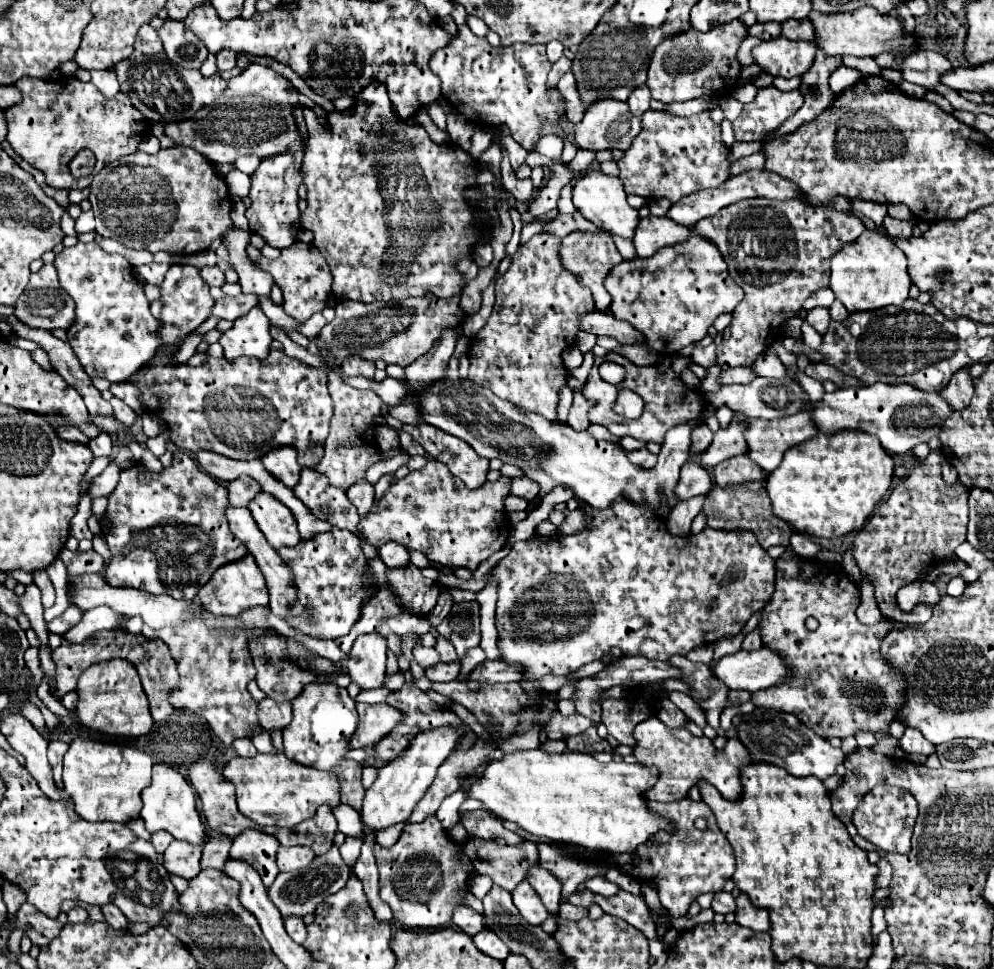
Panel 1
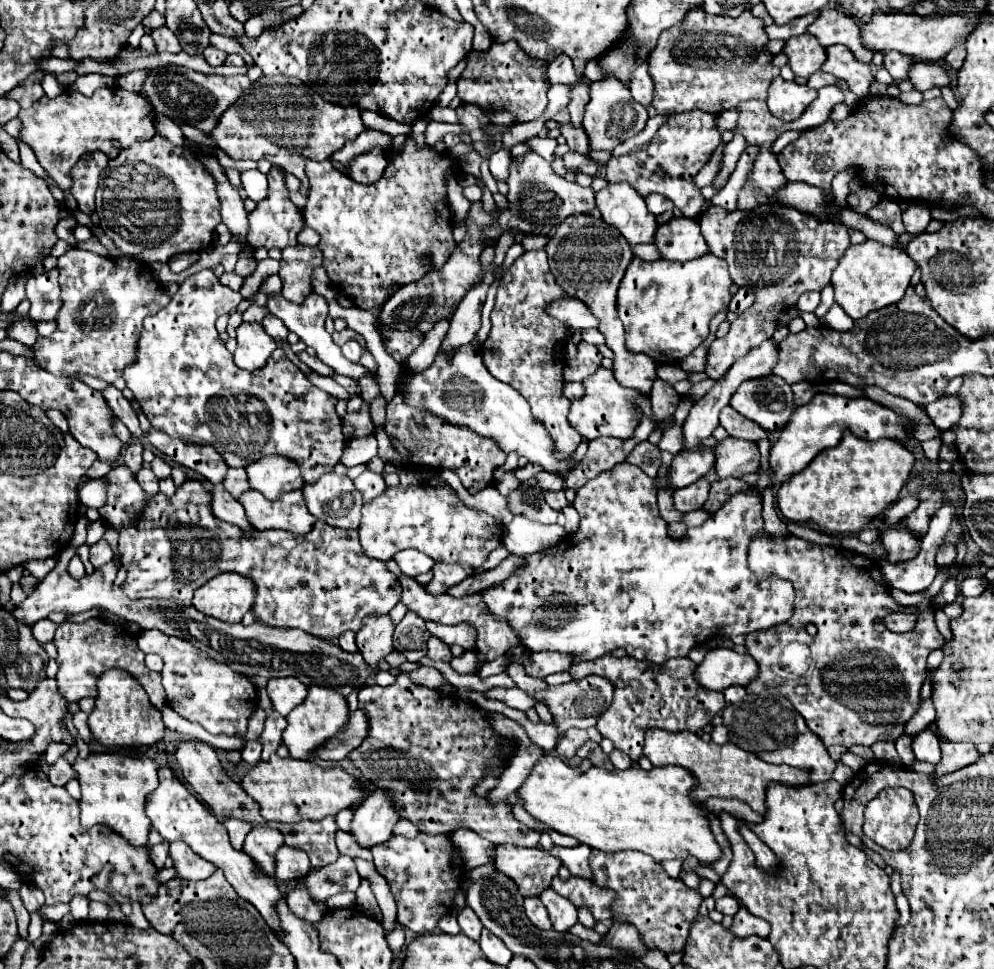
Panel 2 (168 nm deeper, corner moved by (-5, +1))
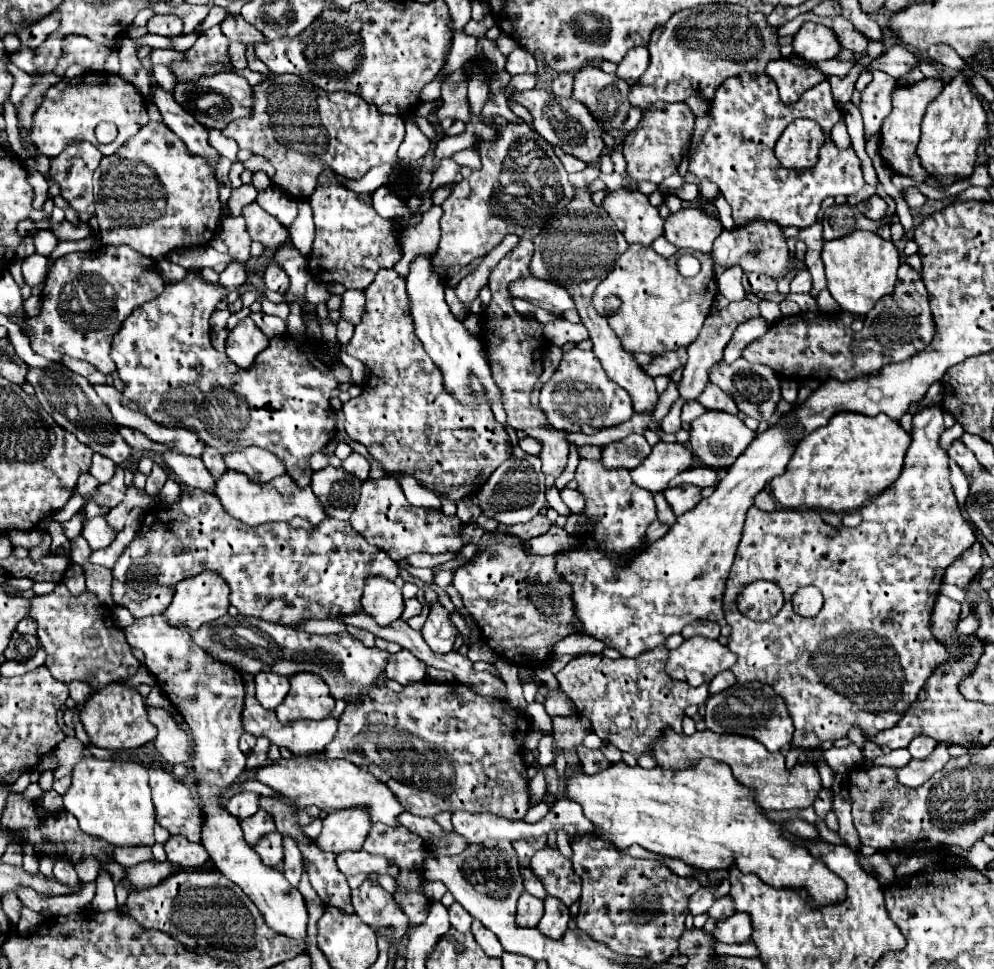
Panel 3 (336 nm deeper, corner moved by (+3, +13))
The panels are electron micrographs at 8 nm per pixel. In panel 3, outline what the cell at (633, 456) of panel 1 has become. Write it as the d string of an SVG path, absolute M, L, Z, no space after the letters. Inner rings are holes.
M630 435L622 443L614 441L602 447L602 465L608 469L634 469L650 453L642 435Z

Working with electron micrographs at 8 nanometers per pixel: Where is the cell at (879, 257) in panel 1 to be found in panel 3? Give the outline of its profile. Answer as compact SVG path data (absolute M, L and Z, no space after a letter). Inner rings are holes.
M854 231L850 235L826 241L822 249L822 261L826 267L828 291L838 305L850 313L868 313L868 309L872 309L880 297L892 293L896 271L900 267L896 245L880 239L872 231Z

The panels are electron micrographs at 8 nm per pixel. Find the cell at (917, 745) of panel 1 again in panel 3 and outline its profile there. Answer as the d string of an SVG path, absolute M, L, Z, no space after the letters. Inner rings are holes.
M916 737L912 743L910 743L910 747L908 747L908 751L912 753L912 757L914 759L924 759L924 757L928 757L930 753L932 753L932 749L936 749L936 741L934 739L930 739L930 737Z

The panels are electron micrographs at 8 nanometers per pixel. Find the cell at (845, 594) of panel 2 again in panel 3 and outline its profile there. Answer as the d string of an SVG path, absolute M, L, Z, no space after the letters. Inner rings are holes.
M932 407L926 409L922 413L914 415L914 429L912 429L912 445L906 453L904 459L904 469L902 475L896 479L896 483L892 483L888 489L884 489L884 493L880 493L880 497L874 497L868 505L864 505L862 509L862 523L854 529L850 527L830 527L828 523L822 521L820 513L814 509L774 509L770 513L760 511L756 507L748 509L746 515L746 523L744 523L744 533L742 533L742 541L738 545L738 553L732 565L732 573L728 577L728 585L724 591L724 613L726 613L726 623L732 627L732 633L728 637L730 641L730 651L736 653L738 661L732 667L732 673L736 675L738 683L750 683L750 681L760 681L770 685L786 703L786 709L794 721L794 739L792 743L796 747L818 747L824 741L836 741L840 737L846 737L846 733L856 725L860 725L860 729L864 731L864 735L872 737L878 731L890 729L892 725L896 725L896 721L900 721L900 717L904 717L904 711L916 701L922 685L928 681L928 677L934 673L934 669L938 669L942 663L946 663L948 659L956 657L960 659L962 655L968 653L968 649L958 649L956 653L952 653L948 647L944 647L940 641L934 639L934 635L930 633L930 613L934 607L934 599L940 595L940 583L944 577L946 567L950 567L966 549L972 547L972 543L976 541L972 529L968 527L968 523L964 521L958 505L956 505L956 495L954 495L954 487L950 483L950 469L948 469L948 455L946 451L940 447L940 435L944 433L944 421L942 421L942 409ZM752 581L776 581L776 585L782 587L784 593L784 607L780 609L780 613L772 619L772 621L752 621L742 617L740 609L736 609L736 597L740 595L740 589L744 589L744 585L752 583ZM806 585L816 585L822 595L824 595L824 607L820 609L820 613L816 617L800 617L798 613L794 613L790 597Z

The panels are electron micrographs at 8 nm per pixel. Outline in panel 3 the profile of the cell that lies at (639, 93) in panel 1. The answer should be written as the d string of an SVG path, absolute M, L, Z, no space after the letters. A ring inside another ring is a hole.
M632 47L626 53L626 57L618 63L616 77L626 81L628 85L634 85L646 69L648 69L648 49L646 47Z

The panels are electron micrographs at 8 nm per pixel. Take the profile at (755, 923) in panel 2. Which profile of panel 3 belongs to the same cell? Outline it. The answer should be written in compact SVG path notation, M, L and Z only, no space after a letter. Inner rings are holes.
M734 913L726 921L718 921L714 939L720 943L748 943L752 933L750 917L746 913Z

